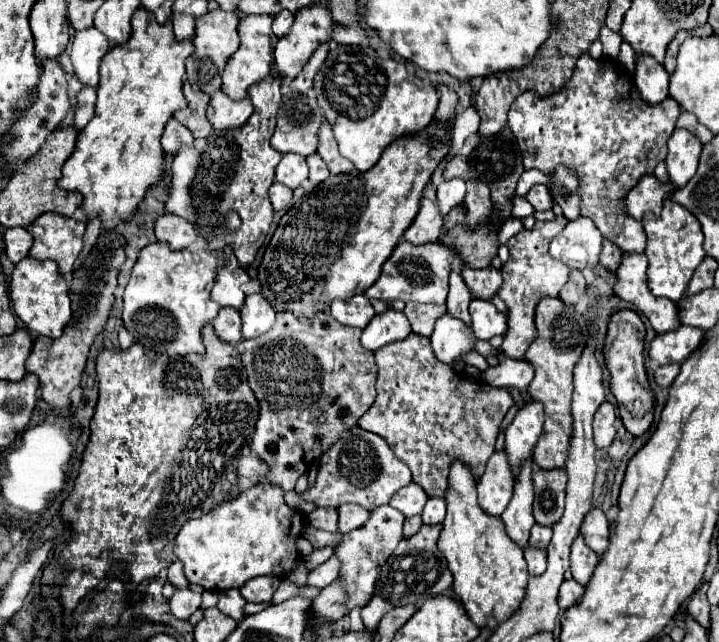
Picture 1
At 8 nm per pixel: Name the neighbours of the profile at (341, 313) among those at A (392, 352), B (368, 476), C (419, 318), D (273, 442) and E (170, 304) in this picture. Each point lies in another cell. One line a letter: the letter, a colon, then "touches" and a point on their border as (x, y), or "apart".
A: apart
B: apart
C: apart
D: touches (341, 322)
E: apart

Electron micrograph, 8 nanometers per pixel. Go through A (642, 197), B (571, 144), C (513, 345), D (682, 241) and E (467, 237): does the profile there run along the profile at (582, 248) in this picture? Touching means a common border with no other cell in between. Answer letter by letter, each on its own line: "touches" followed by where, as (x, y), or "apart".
A: apart
B: touches (594, 224)
C: touches (553, 256)
D: apart
E: apart

